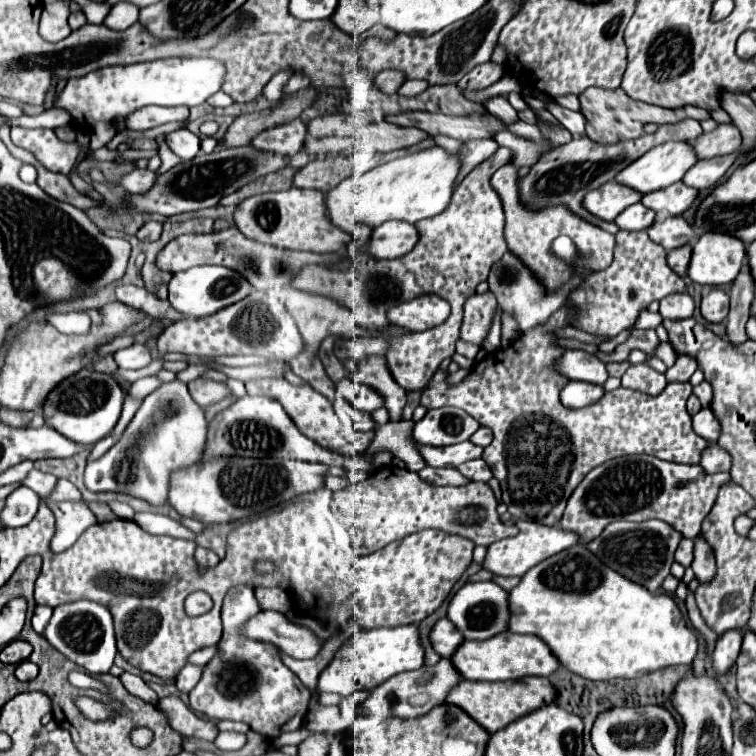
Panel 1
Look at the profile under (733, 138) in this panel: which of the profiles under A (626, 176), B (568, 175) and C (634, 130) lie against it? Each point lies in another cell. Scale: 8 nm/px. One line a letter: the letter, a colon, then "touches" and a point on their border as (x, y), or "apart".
A: touches (690, 146)
B: touches (694, 137)
C: apart

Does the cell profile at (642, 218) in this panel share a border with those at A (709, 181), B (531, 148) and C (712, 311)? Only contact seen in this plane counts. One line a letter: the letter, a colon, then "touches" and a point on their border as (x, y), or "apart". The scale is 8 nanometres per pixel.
A: apart
B: apart
C: apart

